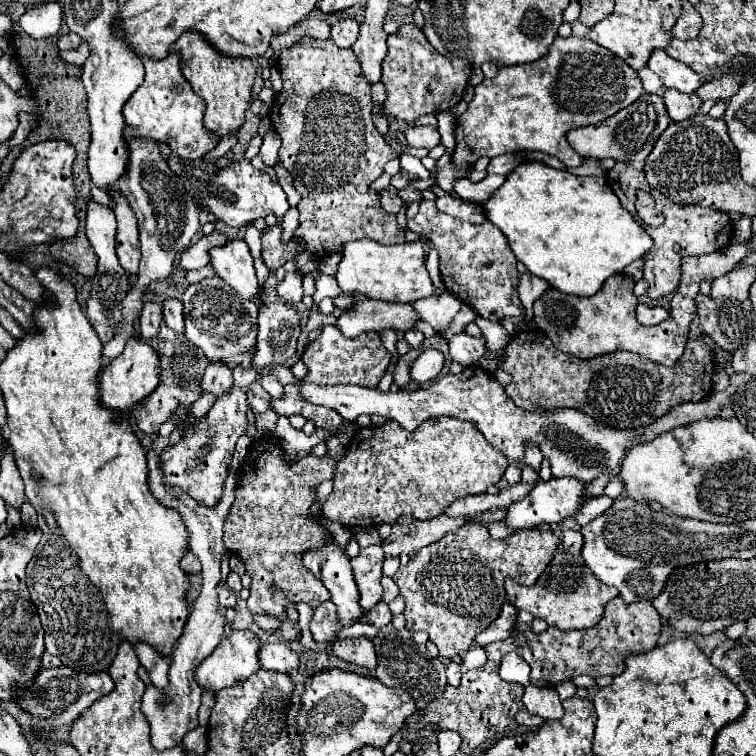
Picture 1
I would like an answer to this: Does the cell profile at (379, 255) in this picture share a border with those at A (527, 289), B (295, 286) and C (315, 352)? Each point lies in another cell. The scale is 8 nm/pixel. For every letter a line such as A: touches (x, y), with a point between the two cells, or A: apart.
A: apart
B: apart
C: apart

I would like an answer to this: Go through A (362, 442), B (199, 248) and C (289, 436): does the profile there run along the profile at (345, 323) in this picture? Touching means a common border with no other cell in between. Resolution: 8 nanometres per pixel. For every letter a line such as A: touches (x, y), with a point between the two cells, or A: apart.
A: apart
B: apart
C: apart

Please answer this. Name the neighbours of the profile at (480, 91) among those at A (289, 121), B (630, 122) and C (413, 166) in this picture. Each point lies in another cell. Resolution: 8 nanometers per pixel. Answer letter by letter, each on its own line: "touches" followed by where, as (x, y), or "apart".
A: apart
B: touches (574, 129)
C: apart

